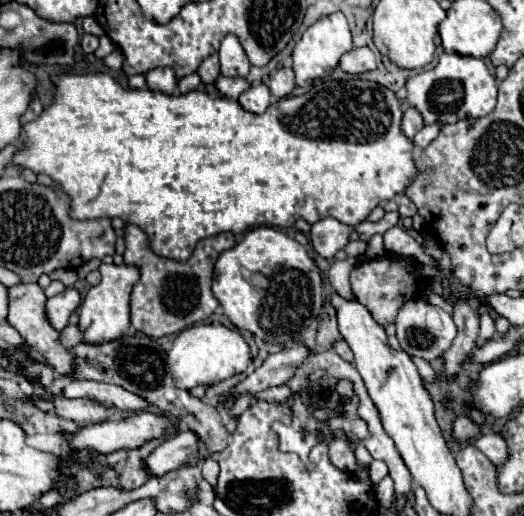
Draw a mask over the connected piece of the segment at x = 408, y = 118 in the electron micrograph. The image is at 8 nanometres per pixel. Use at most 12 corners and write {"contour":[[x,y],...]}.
{"contour":[[415,108],[403,110],[401,132],[413,138],[419,128],[423,128],[423,118]]}

